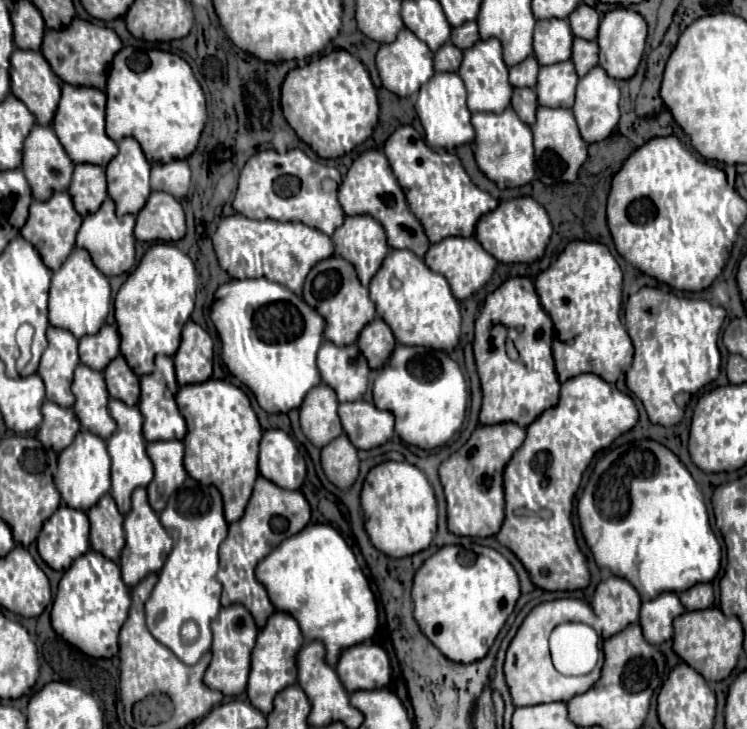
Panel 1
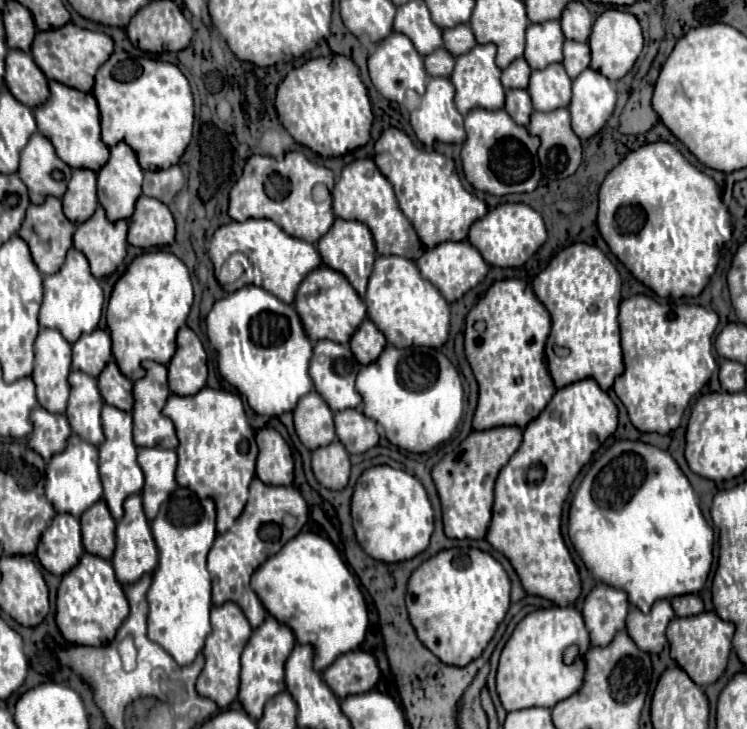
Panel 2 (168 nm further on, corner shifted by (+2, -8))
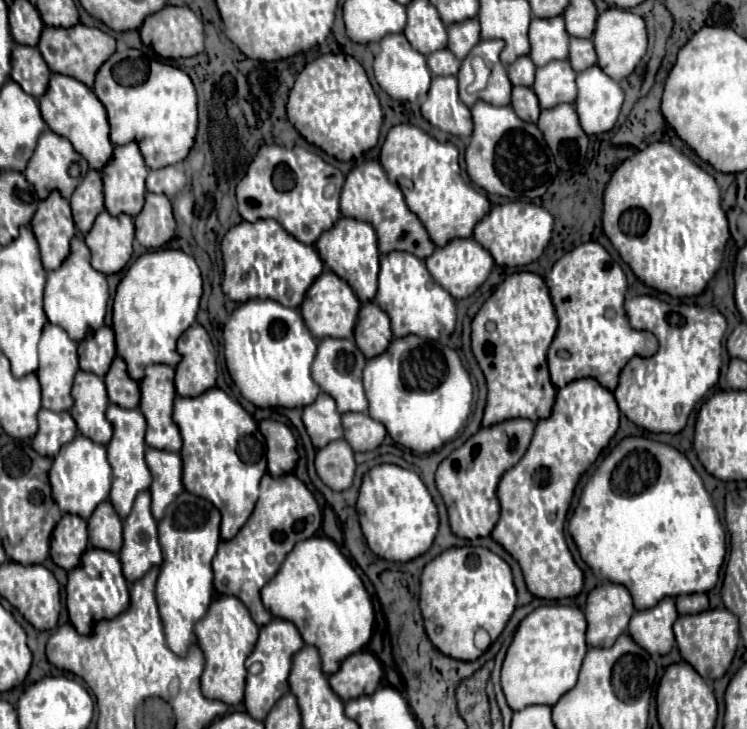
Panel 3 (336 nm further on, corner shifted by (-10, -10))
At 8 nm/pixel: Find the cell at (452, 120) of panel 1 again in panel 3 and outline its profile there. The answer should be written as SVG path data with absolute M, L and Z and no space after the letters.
M456 76L432 78L432 86L422 104L422 116L438 126L440 130L454 136L472 134L472 116L470 108L458 98L458 80Z

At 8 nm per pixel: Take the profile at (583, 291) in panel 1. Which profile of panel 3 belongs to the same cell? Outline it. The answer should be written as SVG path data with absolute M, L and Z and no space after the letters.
M586 242L566 252L552 266L546 284L558 314L558 332L546 354L550 378L556 388L590 376L604 388L614 390L618 386L618 374L630 358L648 358L658 350L654 334L630 328L624 312L626 276L598 242Z

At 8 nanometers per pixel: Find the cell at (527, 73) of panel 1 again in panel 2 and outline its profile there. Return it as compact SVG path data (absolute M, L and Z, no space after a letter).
M524 58L514 60L506 70L502 70L502 84L504 88L528 88L532 68Z

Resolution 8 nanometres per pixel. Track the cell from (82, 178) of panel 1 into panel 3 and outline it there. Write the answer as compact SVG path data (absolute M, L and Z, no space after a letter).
M90 170L84 182L74 190L70 198L72 216L80 234L88 234L96 216L104 210L104 194L102 194L102 178L100 172Z

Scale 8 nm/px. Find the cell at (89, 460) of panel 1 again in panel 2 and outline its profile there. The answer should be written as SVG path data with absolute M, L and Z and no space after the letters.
M72 434L68 438L68 446L64 452L54 454L48 462L46 472L46 496L56 508L56 512L68 512L76 518L80 518L96 500L102 498L102 482L98 472L98 448L80 436Z

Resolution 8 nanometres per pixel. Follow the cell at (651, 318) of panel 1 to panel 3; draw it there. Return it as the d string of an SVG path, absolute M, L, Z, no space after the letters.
M634 296L624 302L634 330L652 332L660 348L652 358L632 358L620 372L614 398L630 422L650 432L676 434L686 426L688 414L718 382L722 366L722 336L726 320L720 312L698 304L668 304L654 296Z

